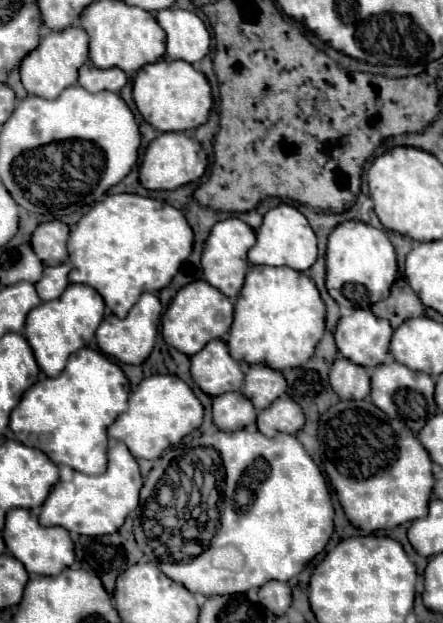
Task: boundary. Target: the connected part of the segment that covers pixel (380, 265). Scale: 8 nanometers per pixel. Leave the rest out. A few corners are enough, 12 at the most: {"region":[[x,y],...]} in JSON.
{"region":[[364,222],[328,238],[326,288],[368,310],[397,278],[394,246]]}

